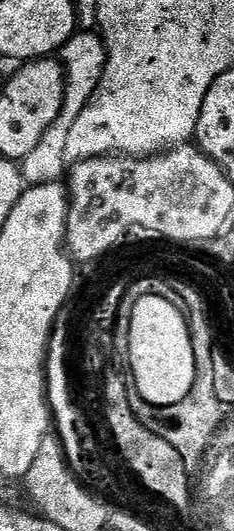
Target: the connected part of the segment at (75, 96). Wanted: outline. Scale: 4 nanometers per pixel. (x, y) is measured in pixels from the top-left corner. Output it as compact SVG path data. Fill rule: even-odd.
M79 30L72 38L68 38L66 45L60 49L60 63L66 74L66 90L60 114L54 125L46 131L44 138L40 138L40 146L36 146L36 150L32 150L32 154L28 154L20 161L23 181L30 186L57 184L67 175L68 161L64 150L68 147L68 134L71 133L76 118L80 118L84 106L88 106L92 94L96 94L96 90L104 78L106 42L97 31Z

